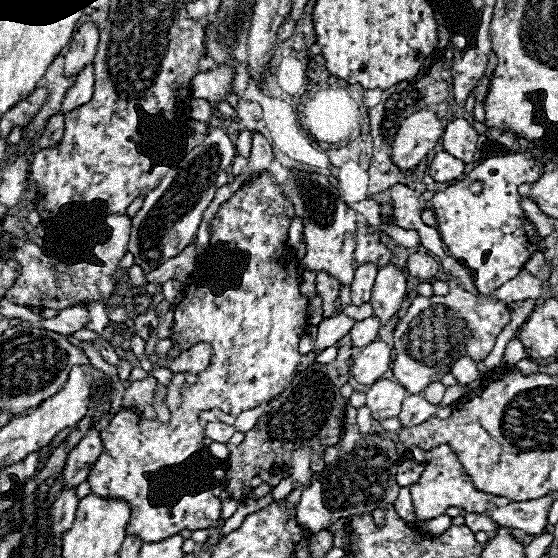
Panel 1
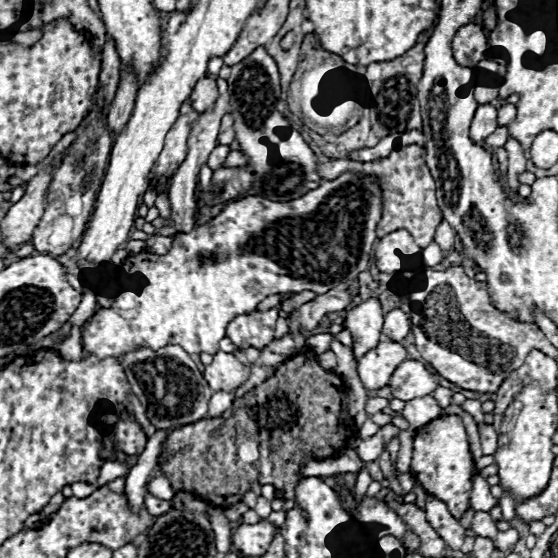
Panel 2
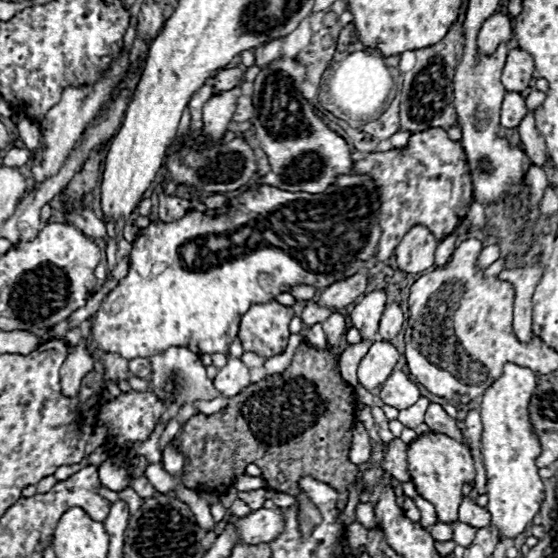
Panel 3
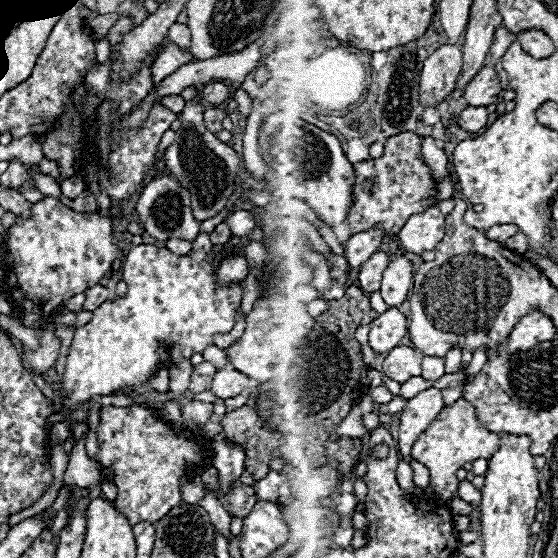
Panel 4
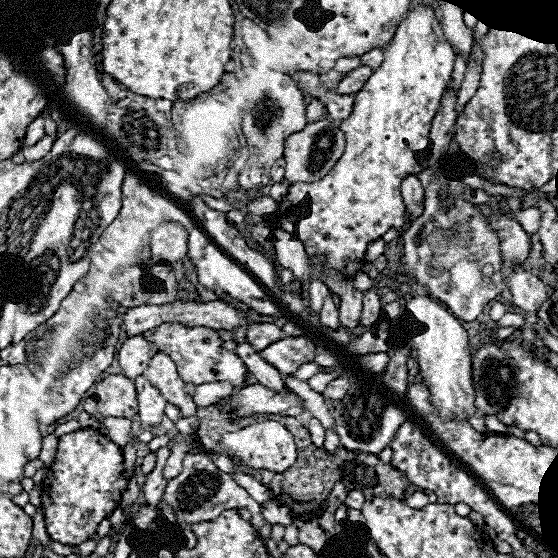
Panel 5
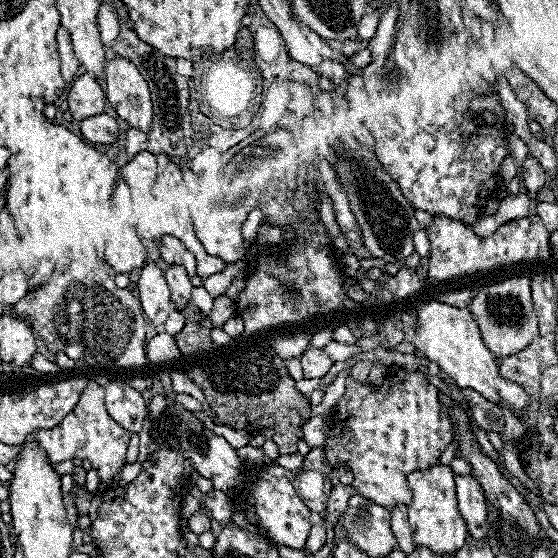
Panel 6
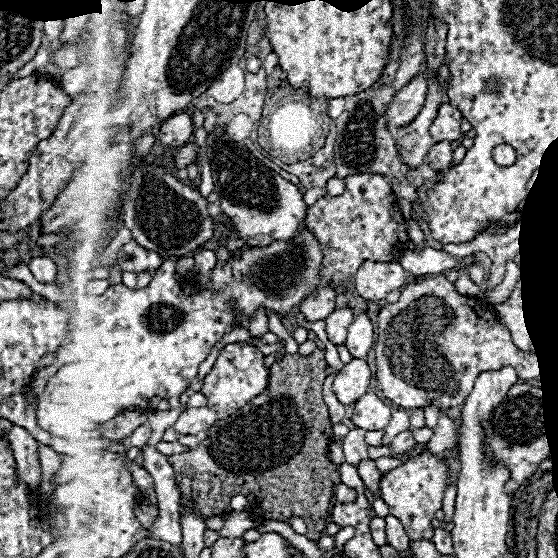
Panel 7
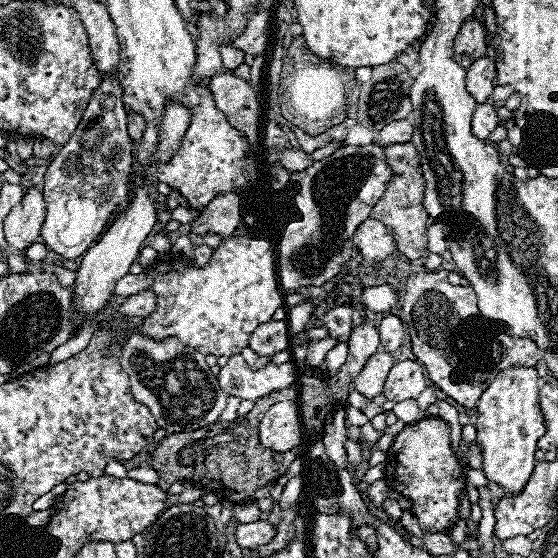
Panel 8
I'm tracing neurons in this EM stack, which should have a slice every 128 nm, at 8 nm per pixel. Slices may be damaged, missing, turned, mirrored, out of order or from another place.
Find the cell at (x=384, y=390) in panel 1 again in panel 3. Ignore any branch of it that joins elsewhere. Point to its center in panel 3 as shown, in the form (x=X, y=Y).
(x=400, y=392)

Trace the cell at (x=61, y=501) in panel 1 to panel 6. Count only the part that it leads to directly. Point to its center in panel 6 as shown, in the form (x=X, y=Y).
(x=471, y=505)

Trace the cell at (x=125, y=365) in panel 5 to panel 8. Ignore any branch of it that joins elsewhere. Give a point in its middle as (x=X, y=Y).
(x=393, y=334)

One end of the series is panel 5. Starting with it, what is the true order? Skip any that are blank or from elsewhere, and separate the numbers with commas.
5, 8, 2, 3, 7, 4, 6, 1

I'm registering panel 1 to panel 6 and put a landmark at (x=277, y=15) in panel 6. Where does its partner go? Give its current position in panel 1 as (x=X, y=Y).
(x=281, y=46)

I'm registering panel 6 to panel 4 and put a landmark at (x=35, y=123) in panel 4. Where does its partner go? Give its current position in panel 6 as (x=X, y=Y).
(x=517, y=132)

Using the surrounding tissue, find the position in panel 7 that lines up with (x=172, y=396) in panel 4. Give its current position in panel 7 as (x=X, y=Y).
(x=139, y=435)

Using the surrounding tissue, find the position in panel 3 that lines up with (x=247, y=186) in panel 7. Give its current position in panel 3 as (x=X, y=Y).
(x=298, y=139)

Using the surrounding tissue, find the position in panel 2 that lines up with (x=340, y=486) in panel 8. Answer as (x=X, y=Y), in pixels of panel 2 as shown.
(x=363, y=494)

